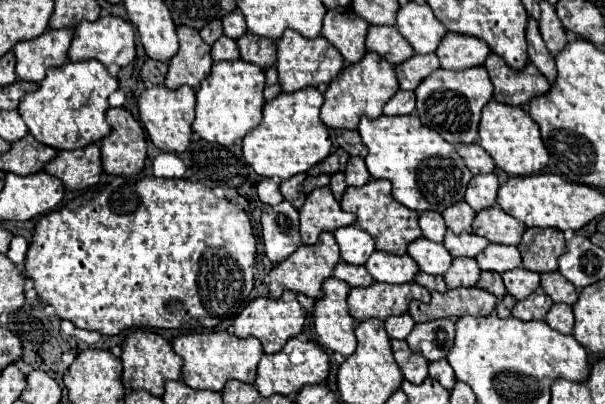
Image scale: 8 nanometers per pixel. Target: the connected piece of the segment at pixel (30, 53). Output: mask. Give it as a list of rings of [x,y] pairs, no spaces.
[[[46,30],[36,40],[24,40],[16,44],[16,74],[18,80],[24,82],[42,82],[48,68],[58,68],[68,60],[68,48],[74,32],[62,30]]]

